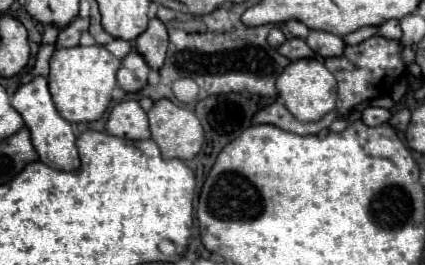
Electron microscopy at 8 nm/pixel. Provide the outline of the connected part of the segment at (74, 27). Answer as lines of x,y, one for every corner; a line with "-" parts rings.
75,19
71,21
57,37
55,41
55,49
61,49
61,47
75,47
79,45
79,31
87,29
89,27
89,19

